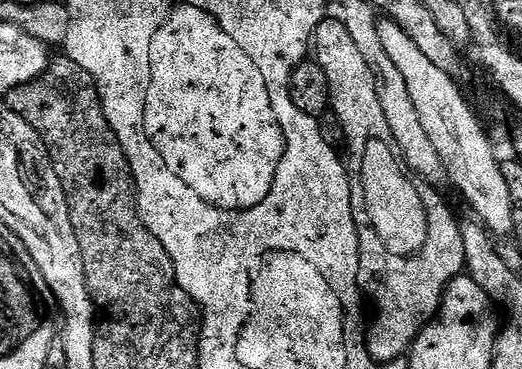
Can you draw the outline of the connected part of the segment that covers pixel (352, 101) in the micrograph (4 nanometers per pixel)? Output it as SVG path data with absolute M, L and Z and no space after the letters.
M327 16L316 27L312 42L312 53L318 66L328 75L330 88L330 109L338 116L344 132L350 136L350 153L354 158L349 158L348 172L350 187L355 198L361 199L366 194L364 188L364 147L368 147L368 139L390 137L388 119L384 119L384 107L380 107L380 98L376 96L376 79L372 79L372 71L356 48L352 35L348 35L348 27L338 20L337 16Z

